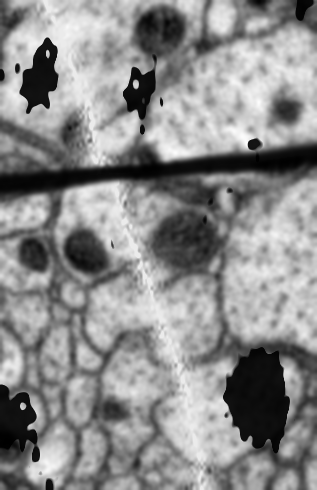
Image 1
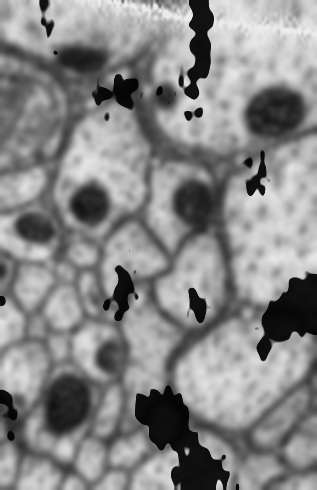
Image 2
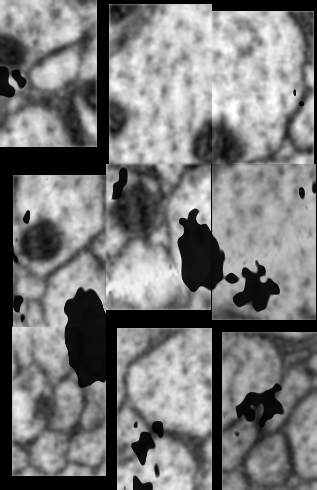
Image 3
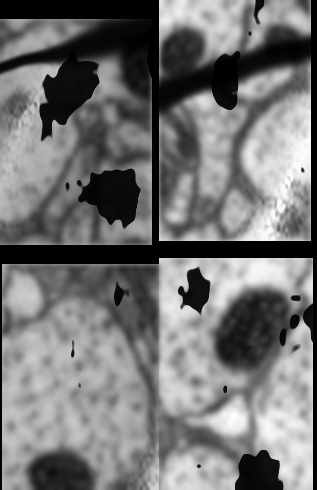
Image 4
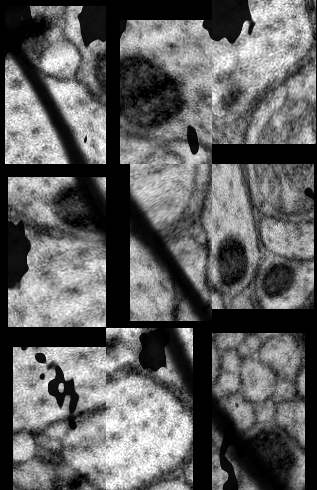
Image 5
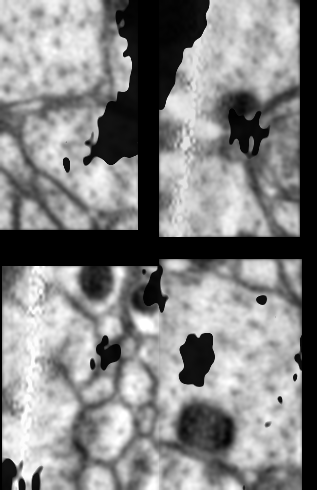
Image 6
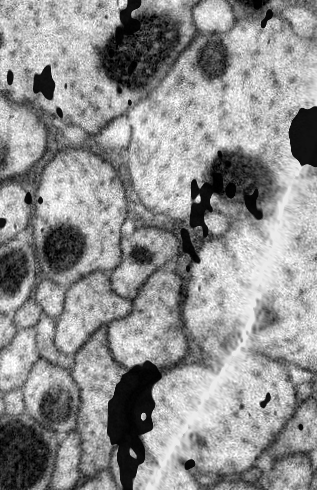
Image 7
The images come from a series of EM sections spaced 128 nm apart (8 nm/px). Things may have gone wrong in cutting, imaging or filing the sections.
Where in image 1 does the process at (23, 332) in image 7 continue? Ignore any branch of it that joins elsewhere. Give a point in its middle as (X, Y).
(56, 358)

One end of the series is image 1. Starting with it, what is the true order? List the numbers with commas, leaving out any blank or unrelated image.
1, 3, 6, 2, 5, 4, 7

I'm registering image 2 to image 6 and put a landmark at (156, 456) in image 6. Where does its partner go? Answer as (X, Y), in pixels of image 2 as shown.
(51, 399)

